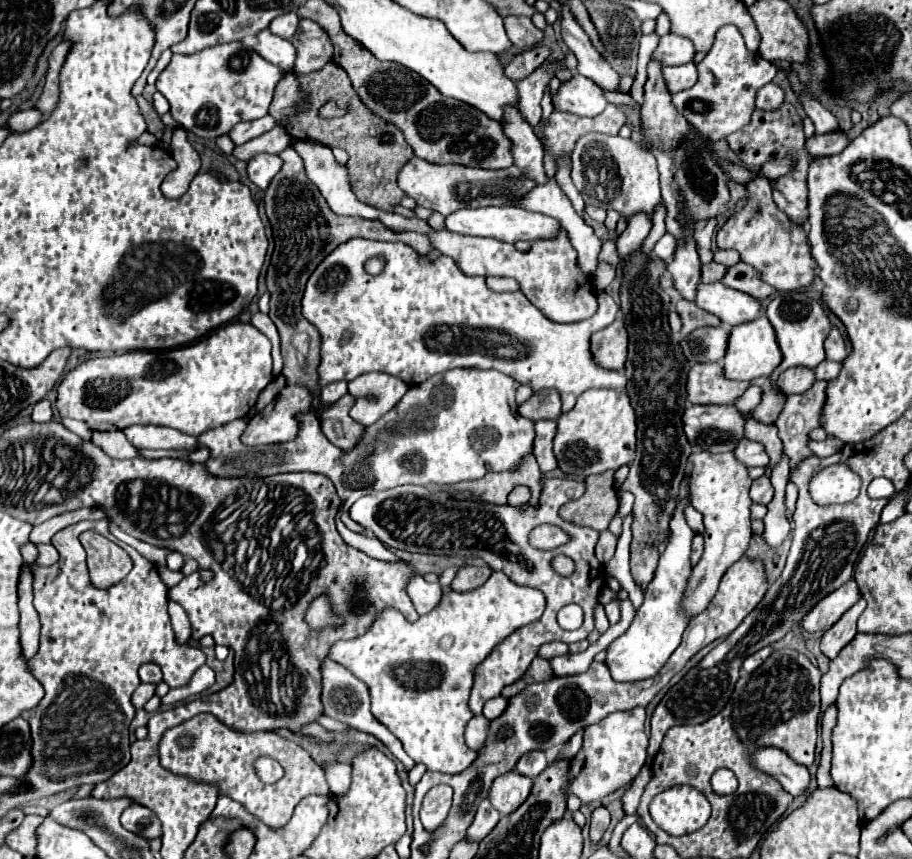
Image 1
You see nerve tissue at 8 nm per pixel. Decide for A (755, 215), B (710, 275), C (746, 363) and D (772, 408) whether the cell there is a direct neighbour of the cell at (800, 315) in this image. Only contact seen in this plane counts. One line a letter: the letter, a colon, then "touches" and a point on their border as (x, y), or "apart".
A: touches (790, 290)
B: apart
C: touches (775, 340)
D: touches (770, 383)

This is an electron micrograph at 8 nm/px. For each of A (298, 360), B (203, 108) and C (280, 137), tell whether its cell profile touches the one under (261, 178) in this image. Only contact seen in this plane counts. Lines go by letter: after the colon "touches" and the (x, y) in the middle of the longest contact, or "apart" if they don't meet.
A: touches (277, 173)
B: apart
C: touches (261, 152)

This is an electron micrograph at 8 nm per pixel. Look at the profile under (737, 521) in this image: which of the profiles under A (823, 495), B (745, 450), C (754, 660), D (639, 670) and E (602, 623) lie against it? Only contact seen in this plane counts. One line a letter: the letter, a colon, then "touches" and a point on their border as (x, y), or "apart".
A: apart
B: touches (738, 460)
C: apart
D: touches (682, 595)
E: apart

